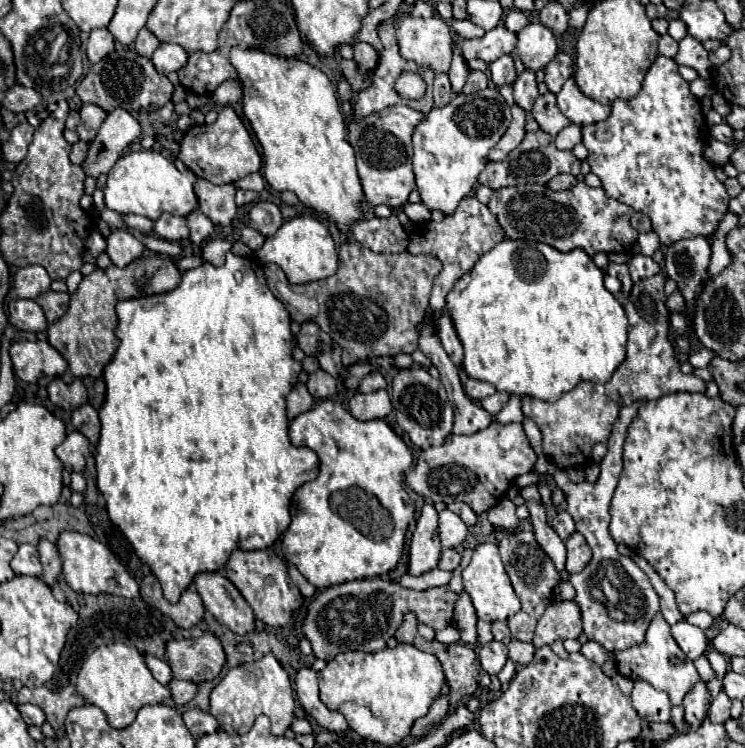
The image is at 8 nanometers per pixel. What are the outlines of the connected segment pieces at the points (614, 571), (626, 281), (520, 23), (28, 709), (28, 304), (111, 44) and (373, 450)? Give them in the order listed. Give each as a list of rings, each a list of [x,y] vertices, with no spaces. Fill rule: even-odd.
[[[633,404],[621,410],[621,418],[613,424],[613,432],[607,442],[609,452],[601,460],[601,476],[597,484],[571,482],[571,478],[563,470],[557,470],[553,474],[553,484],[565,494],[567,512],[571,514],[571,518],[577,524],[577,530],[585,536],[587,544],[593,550],[593,558],[583,568],[583,572],[573,574],[569,578],[569,582],[577,590],[575,602],[581,608],[583,632],[587,634],[589,640],[599,642],[603,648],[611,652],[623,650],[641,642],[651,618],[659,612],[659,596],[653,590],[647,574],[631,558],[621,556],[617,552],[617,544],[609,534],[609,502],[617,486],[617,480],[621,476],[621,448],[623,448],[627,426],[635,418],[639,406],[641,404]]]
[[[609,262],[609,266],[607,266],[605,272],[611,274],[611,276],[617,276],[617,278],[621,280],[625,292],[631,290],[631,278],[629,278],[629,268],[627,268],[627,264],[615,264],[615,262]]]
[[[511,10],[511,12],[505,16],[505,26],[507,26],[511,32],[519,32],[519,30],[523,30],[527,24],[529,24],[529,20],[527,20],[525,12],[521,12],[521,10]]]
[[[19,704],[21,706],[21,716],[25,718],[25,722],[29,722],[29,726],[37,726],[41,728],[45,722],[45,714],[39,706],[33,704]]]
[[[11,300],[9,302],[9,322],[19,330],[43,332],[47,328],[45,314],[35,300]]]
[[[99,28],[93,30],[89,34],[89,42],[87,42],[87,56],[89,62],[95,64],[99,60],[103,60],[105,56],[109,56],[115,50],[115,38],[107,28]]]
[[[321,400],[289,424],[289,438],[295,446],[309,446],[319,456],[319,476],[297,490],[295,516],[283,534],[283,554],[315,586],[329,588],[357,578],[379,576],[397,566],[407,526],[415,506],[403,488],[403,472],[413,464],[413,454],[385,420],[357,420],[335,400]]]

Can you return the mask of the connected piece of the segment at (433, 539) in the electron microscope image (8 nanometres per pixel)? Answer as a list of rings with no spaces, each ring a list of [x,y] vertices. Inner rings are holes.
[[[425,502],[423,512],[417,520],[417,528],[409,544],[409,574],[421,576],[437,568],[441,556],[441,544],[437,538],[437,510],[431,502]]]

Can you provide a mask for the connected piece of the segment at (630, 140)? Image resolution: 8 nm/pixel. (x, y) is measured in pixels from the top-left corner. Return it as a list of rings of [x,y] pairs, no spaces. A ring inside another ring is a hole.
[[[657,56],[653,66],[647,70],[637,96],[631,100],[615,100],[611,116],[605,122],[583,126],[583,144],[589,150],[587,162],[591,172],[597,174],[603,182],[605,194],[631,206],[637,212],[647,214],[651,218],[653,232],[665,246],[699,234],[709,236],[725,216],[729,204],[725,186],[717,180],[713,164],[703,156],[707,128],[701,104],[691,94],[689,82],[681,78],[677,68],[679,66],[673,58]]]

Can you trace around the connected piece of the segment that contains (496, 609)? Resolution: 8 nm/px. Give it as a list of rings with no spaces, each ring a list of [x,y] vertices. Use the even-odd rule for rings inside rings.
[[[483,542],[475,548],[469,566],[463,570],[463,590],[471,596],[473,606],[477,610],[477,616],[485,622],[507,620],[509,616],[513,616],[521,608],[519,598],[515,596],[511,582],[509,582],[509,576],[507,576],[503,562],[499,558],[497,544],[491,544],[491,542]]]

